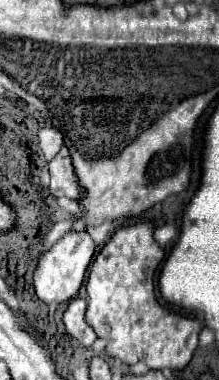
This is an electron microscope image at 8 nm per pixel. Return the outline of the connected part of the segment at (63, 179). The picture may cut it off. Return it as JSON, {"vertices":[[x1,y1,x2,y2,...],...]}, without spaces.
{"vertices":[[66,147,60,149,60,153,48,163,48,171,50,171,50,193,54,197,70,197,70,199,78,199,80,197,80,189,78,189,78,181,74,177,74,169,70,165,70,153]]}

